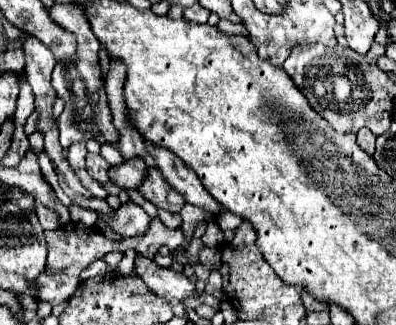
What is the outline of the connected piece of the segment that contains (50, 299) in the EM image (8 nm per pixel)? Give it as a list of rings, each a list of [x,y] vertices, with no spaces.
[[[40,275],[34,283],[32,283],[34,291],[36,291],[36,299],[50,303],[50,305],[58,305],[66,299],[70,299],[70,295],[76,291],[78,287],[78,277],[68,277],[68,275],[58,275],[58,277],[48,277],[48,275]]]

